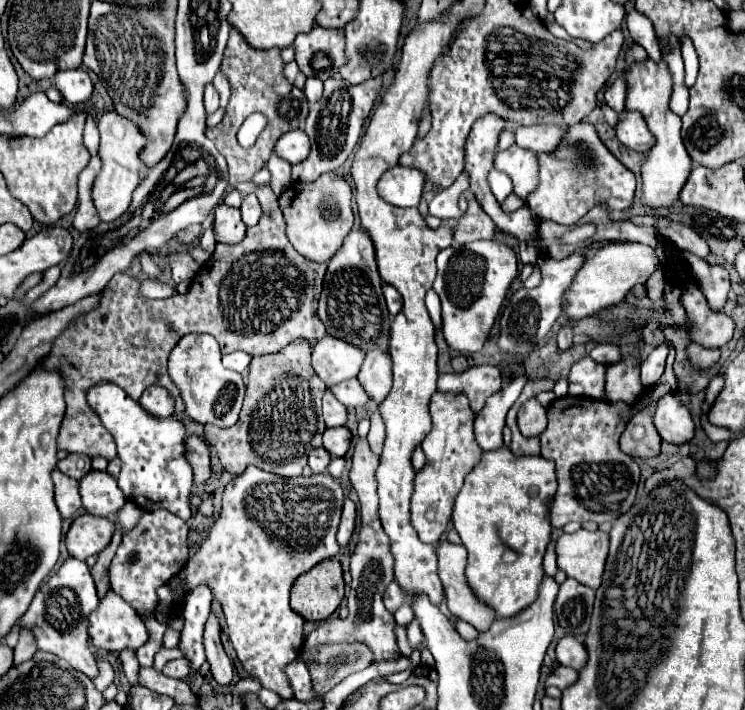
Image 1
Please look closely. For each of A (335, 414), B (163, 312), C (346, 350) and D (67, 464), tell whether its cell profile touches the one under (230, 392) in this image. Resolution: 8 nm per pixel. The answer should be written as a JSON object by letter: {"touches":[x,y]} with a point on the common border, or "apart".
{"A":"apart","B":{"touches":[173,349]},"C":"apart","D":"apart"}

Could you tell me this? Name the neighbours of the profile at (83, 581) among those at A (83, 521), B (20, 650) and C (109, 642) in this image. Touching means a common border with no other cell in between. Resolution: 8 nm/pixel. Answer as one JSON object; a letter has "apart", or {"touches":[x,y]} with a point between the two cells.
{"A":{"touches":[77,558]},"B":{"touches":[32,633]},"C":{"touches":[87,625]}}

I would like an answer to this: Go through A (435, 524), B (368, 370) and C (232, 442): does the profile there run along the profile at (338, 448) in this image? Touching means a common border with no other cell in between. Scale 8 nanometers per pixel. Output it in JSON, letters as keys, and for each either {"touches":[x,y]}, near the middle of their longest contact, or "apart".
{"A":"apart","B":"apart","C":{"touches":[322,436]}}

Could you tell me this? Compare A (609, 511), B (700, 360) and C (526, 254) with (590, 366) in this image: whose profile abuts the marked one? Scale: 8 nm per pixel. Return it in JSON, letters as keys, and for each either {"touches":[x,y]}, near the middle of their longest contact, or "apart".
{"A":{"touches":[585,396]},"B":"apart","C":"apart"}

